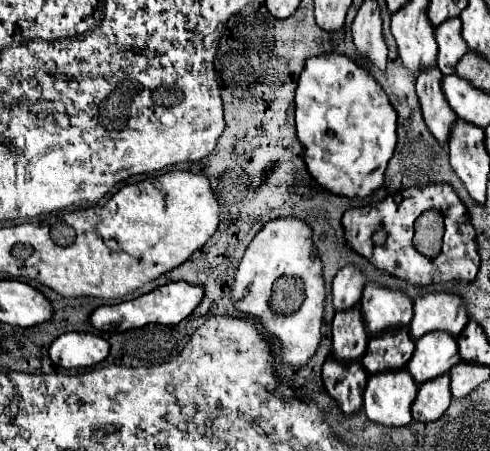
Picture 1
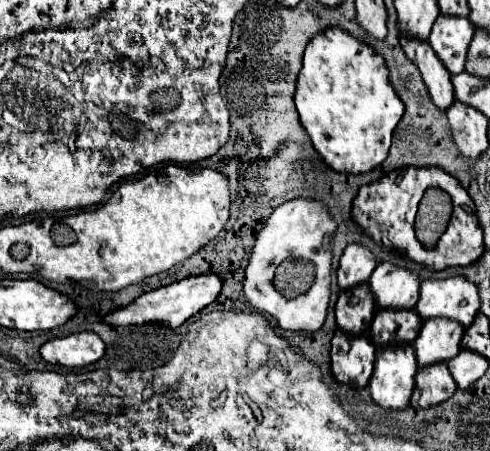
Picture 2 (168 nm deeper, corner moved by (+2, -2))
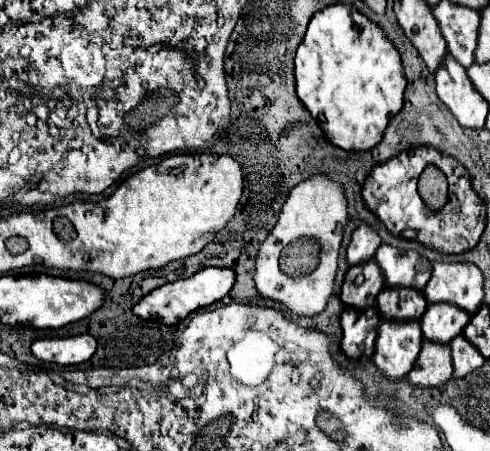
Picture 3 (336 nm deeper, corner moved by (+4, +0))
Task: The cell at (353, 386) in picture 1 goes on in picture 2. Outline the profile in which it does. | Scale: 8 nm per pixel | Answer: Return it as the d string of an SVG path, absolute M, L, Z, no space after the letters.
M341 330L335 332L331 342L331 370L333 376L349 386L363 388L375 364L375 346L367 336L363 338L347 338Z

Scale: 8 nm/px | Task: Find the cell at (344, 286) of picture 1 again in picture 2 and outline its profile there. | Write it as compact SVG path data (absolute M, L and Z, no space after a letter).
M349 244L341 256L339 270L337 270L337 280L341 290L349 290L361 282L367 282L371 276L371 270L375 270L375 254L365 248L363 244Z

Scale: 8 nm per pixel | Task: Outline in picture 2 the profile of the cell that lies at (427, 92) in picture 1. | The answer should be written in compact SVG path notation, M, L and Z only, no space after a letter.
M401 34L399 40L407 58L411 58L411 62L421 70L423 82L429 88L435 106L447 110L447 106L451 106L451 102L455 100L451 90L451 72L443 66L435 50L431 50L429 42L419 42L409 34Z

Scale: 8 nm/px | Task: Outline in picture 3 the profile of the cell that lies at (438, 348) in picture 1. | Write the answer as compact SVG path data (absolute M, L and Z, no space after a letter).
M433 304L433 308L427 306L421 316L423 338L437 344L449 344L463 332L469 318L471 316L465 316L461 308L449 308L449 304Z

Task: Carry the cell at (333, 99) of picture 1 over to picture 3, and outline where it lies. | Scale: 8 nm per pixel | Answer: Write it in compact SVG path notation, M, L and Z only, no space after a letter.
M347 4L329 6L313 16L305 32L305 38L297 48L295 80L297 98L317 120L325 138L345 152L371 150L383 140L389 120L403 106L403 90L407 86L401 70L401 58L395 52L395 46L387 40L379 26L375 26L371 20L367 20L353 6Z

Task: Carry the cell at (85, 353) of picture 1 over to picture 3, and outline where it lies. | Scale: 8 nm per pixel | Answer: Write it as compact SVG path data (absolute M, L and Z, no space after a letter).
M79 334L69 338L43 338L35 340L31 352L37 360L55 362L61 366L83 364L95 354L97 342L91 334Z

